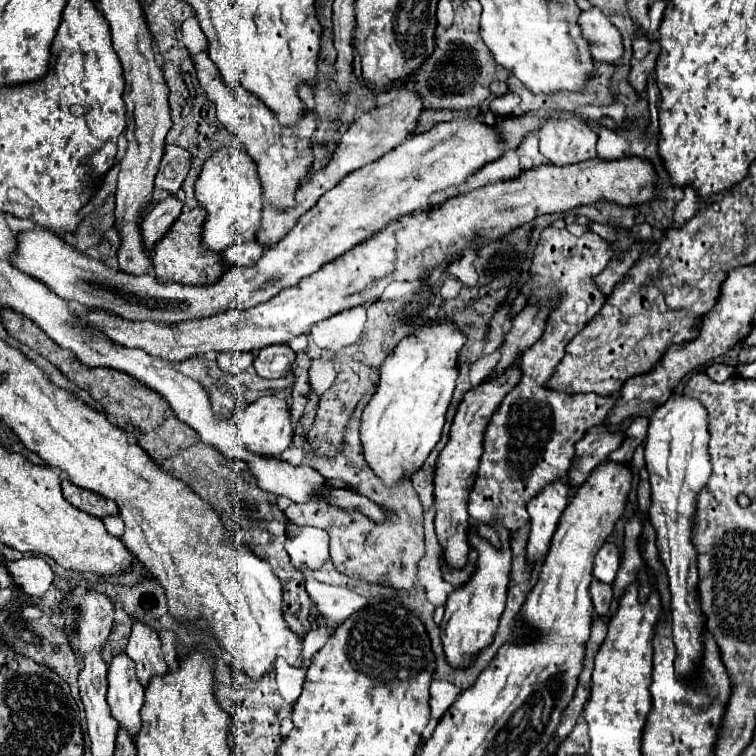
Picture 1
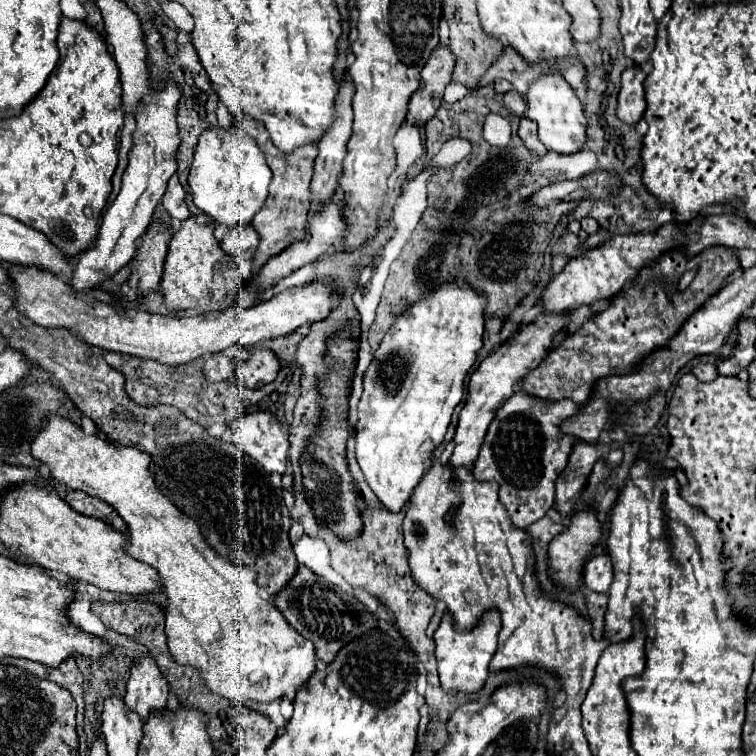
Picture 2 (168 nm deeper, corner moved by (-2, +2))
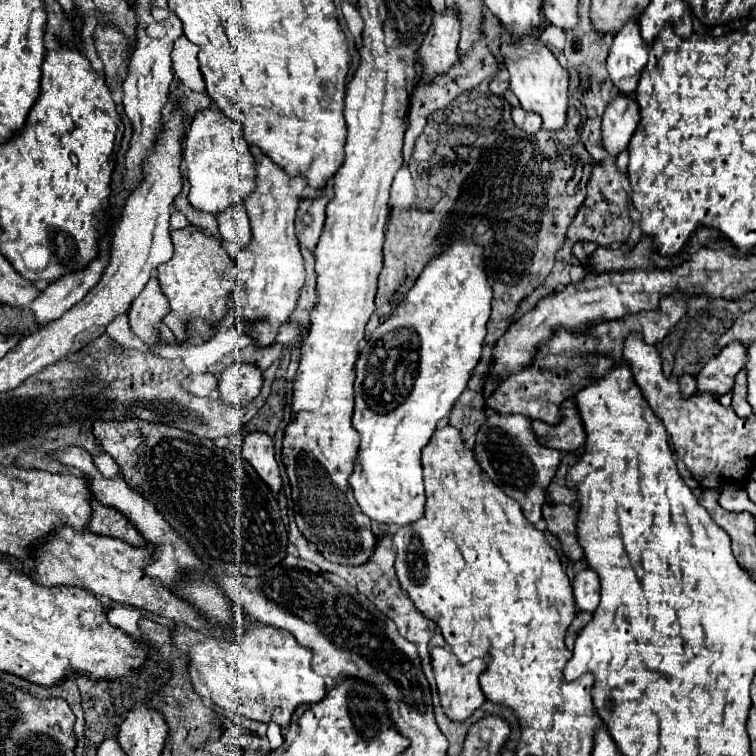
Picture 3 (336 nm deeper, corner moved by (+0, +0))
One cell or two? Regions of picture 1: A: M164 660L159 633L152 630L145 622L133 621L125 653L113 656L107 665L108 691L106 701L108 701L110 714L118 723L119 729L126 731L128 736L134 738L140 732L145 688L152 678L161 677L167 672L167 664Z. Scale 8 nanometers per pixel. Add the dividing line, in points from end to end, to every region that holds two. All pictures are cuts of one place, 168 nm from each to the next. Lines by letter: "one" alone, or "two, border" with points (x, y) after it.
A: two, border (124, 653), (133, 661), (135, 676), (144, 689)

